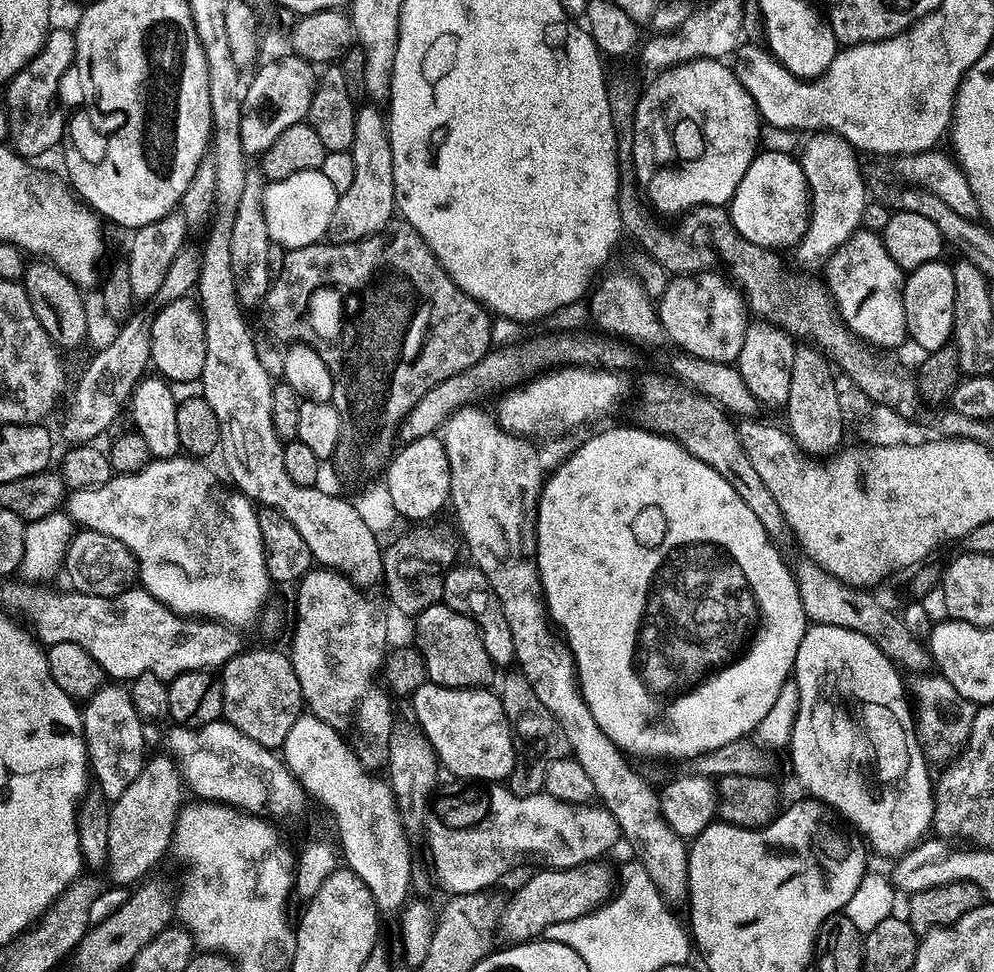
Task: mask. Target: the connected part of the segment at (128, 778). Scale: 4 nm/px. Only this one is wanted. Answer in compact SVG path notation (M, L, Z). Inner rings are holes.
M116 682L105 683L87 700L82 708L82 719L91 775L109 801L116 800L144 769L145 721L140 719L138 710L134 710L128 688Z

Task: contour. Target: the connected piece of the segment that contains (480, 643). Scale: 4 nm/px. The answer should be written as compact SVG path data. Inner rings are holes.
M443 602L422 610L415 617L414 647L426 662L431 683L447 688L482 688L489 683L487 680L492 676L492 656L484 645L485 633L472 620L475 619L469 613L454 610Z

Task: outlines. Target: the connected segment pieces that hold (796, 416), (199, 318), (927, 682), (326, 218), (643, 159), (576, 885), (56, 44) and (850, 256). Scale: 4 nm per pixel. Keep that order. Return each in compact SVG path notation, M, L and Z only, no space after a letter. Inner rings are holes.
M808 342L797 345L790 376L790 395L784 411L788 416L788 431L809 455L829 455L840 446L838 444L842 440L842 402L833 373L831 361L819 348Z
M191 295L180 297L159 309L153 320L150 354L151 367L157 368L155 371L173 385L199 381L206 366L206 330L200 305Z
M916 674L911 679L913 680L912 684L910 680L910 696L914 701L916 737L920 740L920 749L933 765L934 763L940 764L939 766L947 765L955 759L968 740L970 726L974 726L977 705L962 698L942 675Z
M318 168L302 170L298 174L290 174L288 178L265 183L262 210L266 220L268 239L272 241L273 245L280 247L281 244L281 249L284 250L321 243L328 236L330 218L334 218L337 195L333 184L326 179L326 174L322 174Z
M688 60L657 71L641 91L634 118L634 170L645 197L658 212L680 214L699 204L727 205L761 147L760 112L735 71L726 65L724 60Z
M591 860L589 864L579 864L573 868L536 870L536 873L517 890L516 897L505 905L502 912L502 932L504 928L505 934L512 942L527 942L543 937L546 928L554 923L568 922L571 919L582 918L589 912L595 912L600 905L607 904L613 892L614 872L611 872L600 860Z
M53 27L35 58L8 81L3 107L8 109L8 140L13 152L25 158L44 156L66 136L66 116L56 109L56 91L60 79L73 67L76 59L76 37L73 29Z
M858 230L845 244L827 257L828 264L822 271L822 279L828 285L828 293L839 313L839 319L853 334L860 337L865 344L880 348L896 348L900 343L908 340L906 326L906 310L904 309L904 277L905 273L886 254L883 239L875 232Z

